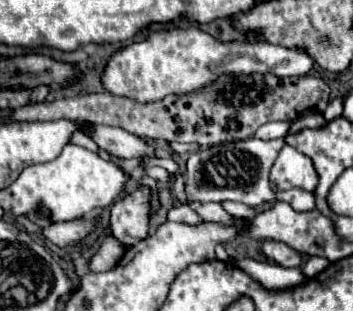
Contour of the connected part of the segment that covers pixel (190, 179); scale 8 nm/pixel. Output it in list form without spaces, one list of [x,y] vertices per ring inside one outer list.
[[[249,137],[235,143],[223,143],[209,149],[201,149],[197,153],[191,153],[185,167],[185,193],[189,201],[239,201],[249,207],[259,207],[263,203],[281,199],[289,203],[295,211],[311,211],[315,209],[315,197],[309,191],[293,189],[293,191],[273,191],[269,181],[271,165],[277,159],[277,153],[283,149],[285,139],[273,139],[273,141],[261,141],[257,137]]]

